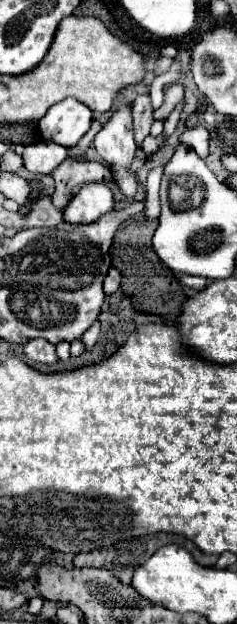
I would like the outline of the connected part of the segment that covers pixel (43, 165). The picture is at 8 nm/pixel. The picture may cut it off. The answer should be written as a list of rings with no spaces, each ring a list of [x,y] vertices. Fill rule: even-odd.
[[[47,139],[29,143],[23,149],[25,167],[31,173],[51,173],[65,157],[67,157],[67,149],[55,141],[47,141]]]

